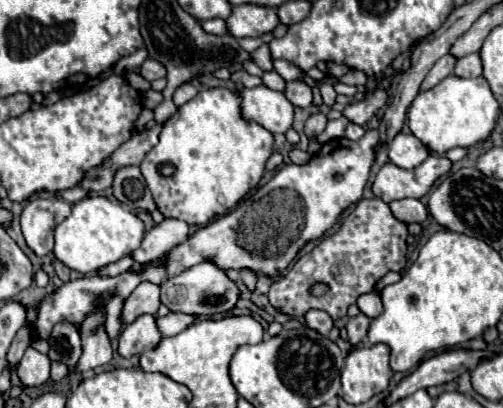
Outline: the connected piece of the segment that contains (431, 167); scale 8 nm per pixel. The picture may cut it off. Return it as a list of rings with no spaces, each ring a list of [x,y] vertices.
[[[428,157],[422,165],[416,169],[400,169],[394,163],[388,163],[380,169],[380,173],[374,179],[372,191],[378,199],[384,203],[414,197],[420,199],[430,191],[434,181],[448,173],[452,163],[444,157]]]

